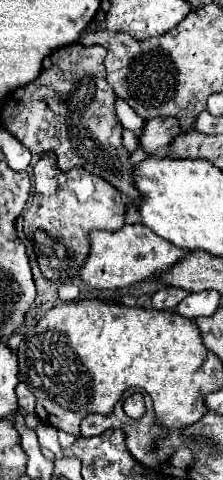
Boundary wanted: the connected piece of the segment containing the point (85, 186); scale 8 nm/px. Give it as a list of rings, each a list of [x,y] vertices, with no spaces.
[[[46,154],[34,164],[34,180],[36,194],[24,212],[24,234],[34,246],[40,272],[60,284],[80,274],[90,250],[90,230],[120,230],[124,226],[126,206],[120,192],[104,178],[84,168],[60,172],[52,154]]]

